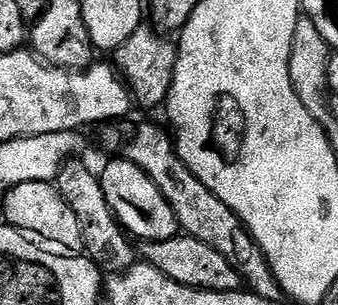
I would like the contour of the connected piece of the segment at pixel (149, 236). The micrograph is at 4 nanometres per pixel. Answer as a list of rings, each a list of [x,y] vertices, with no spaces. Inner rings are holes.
[[[112,159],[104,173],[99,174],[99,179],[106,195],[106,203],[110,203],[112,213],[125,233],[140,241],[161,241],[181,232],[170,203],[166,203],[166,197],[162,191],[158,191],[158,187],[154,187],[154,179],[150,179],[142,167],[123,159]]]

